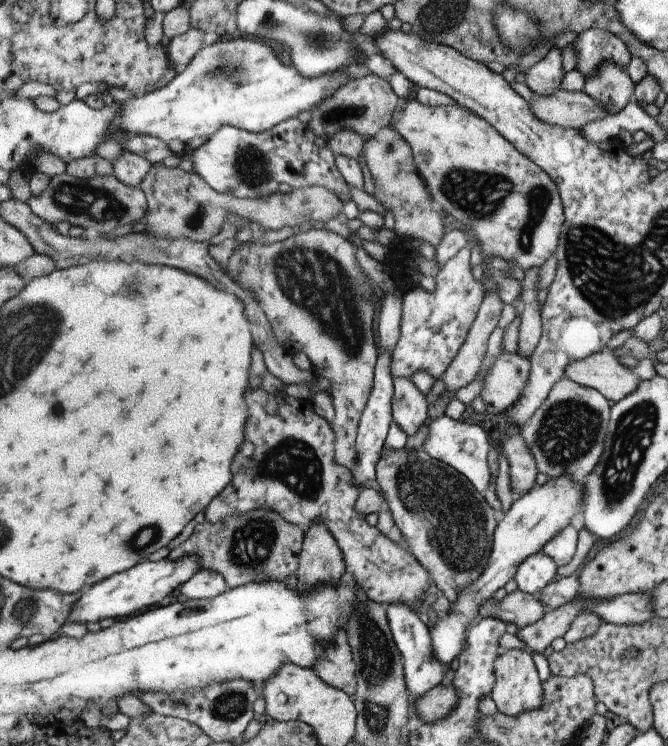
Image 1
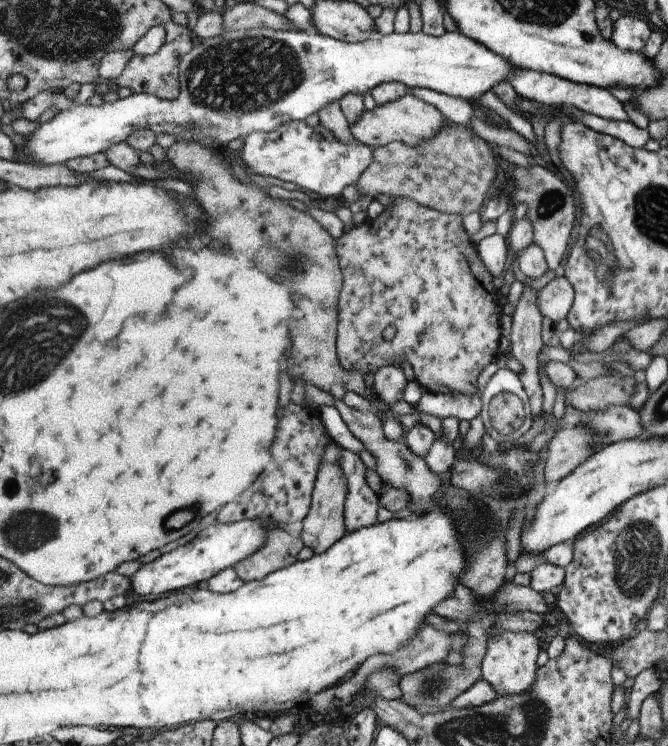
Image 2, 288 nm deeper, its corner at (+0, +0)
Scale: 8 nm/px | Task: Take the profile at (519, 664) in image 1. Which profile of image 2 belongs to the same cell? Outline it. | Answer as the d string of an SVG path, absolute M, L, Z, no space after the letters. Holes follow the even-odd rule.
M501 632L489 638L489 654L483 664L483 678L491 682L497 696L521 694L535 682L535 670L539 670L535 666L535 656L539 652L539 642L535 636L537 634L531 632Z

